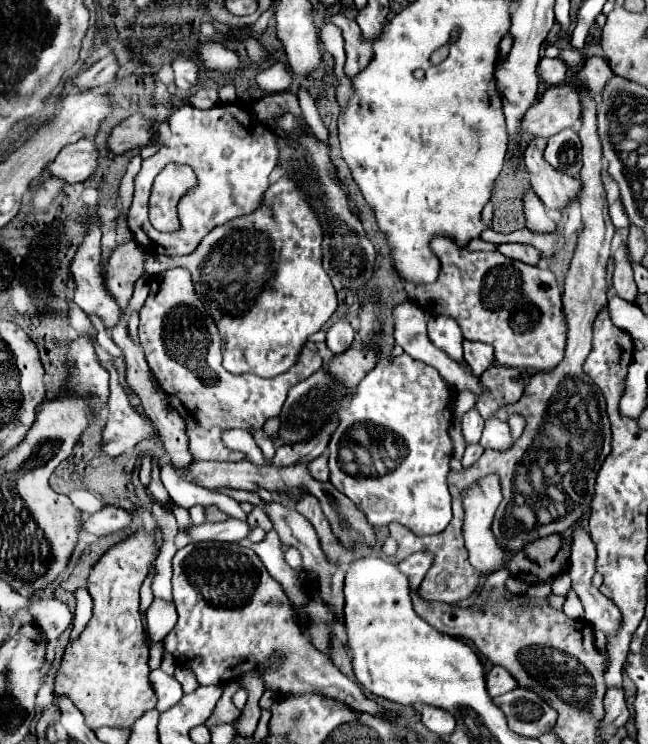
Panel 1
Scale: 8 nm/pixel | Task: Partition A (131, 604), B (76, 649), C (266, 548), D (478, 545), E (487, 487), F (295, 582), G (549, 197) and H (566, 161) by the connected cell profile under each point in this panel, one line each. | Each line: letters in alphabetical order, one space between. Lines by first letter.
A B
C F
D E
G
H

